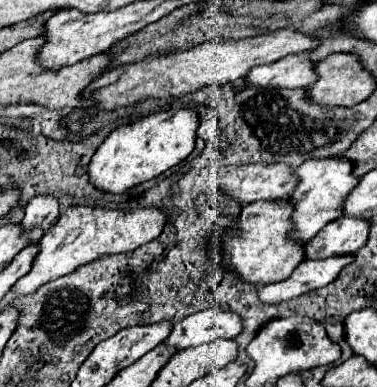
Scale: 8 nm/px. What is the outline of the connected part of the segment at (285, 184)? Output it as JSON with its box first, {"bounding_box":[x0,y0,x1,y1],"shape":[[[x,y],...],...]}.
{"bounding_box":[217,164,297,206],"shape":[[[259,164],[259,166],[229,166],[221,168],[217,186],[227,196],[241,202],[241,206],[259,200],[285,200],[293,192],[297,178],[293,170],[283,164]]]}

